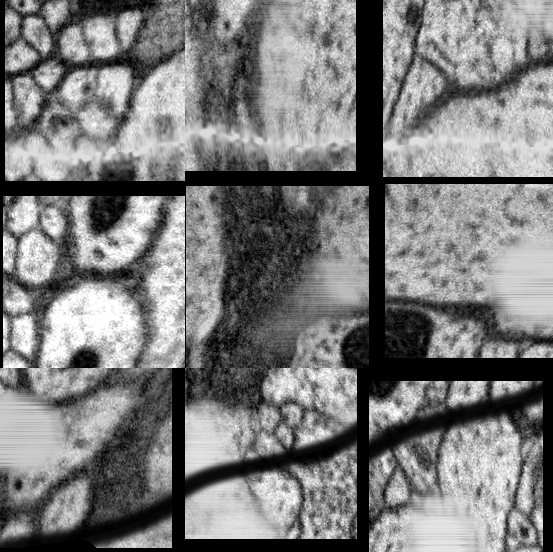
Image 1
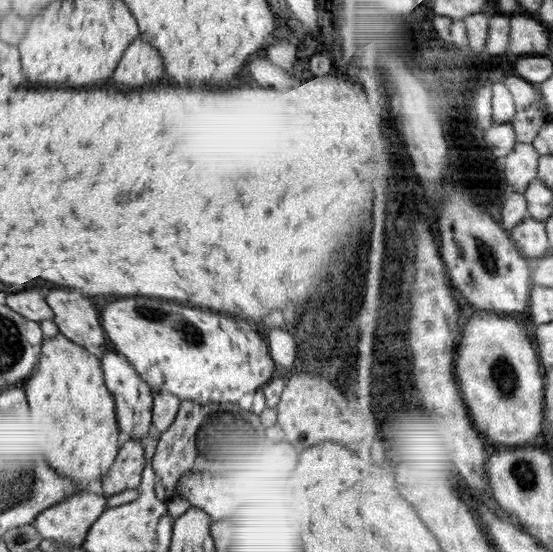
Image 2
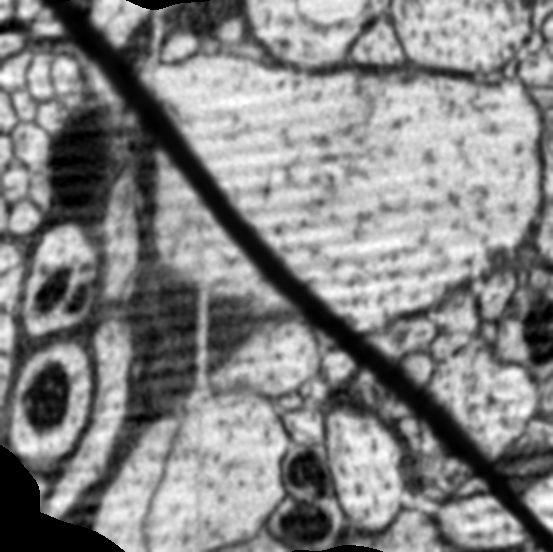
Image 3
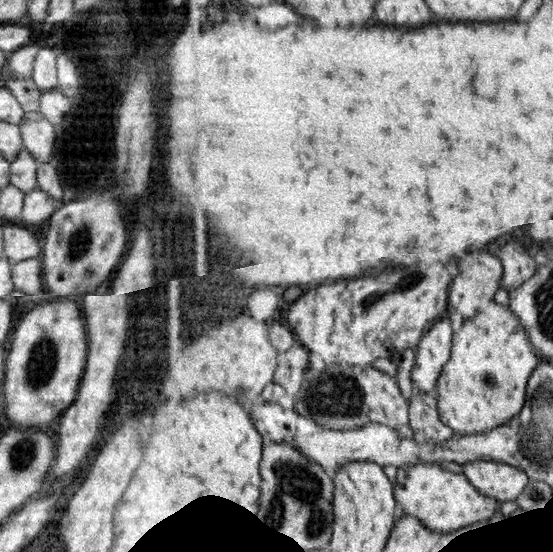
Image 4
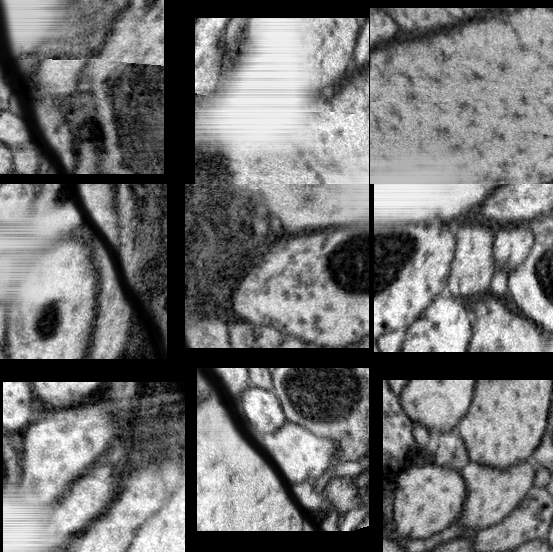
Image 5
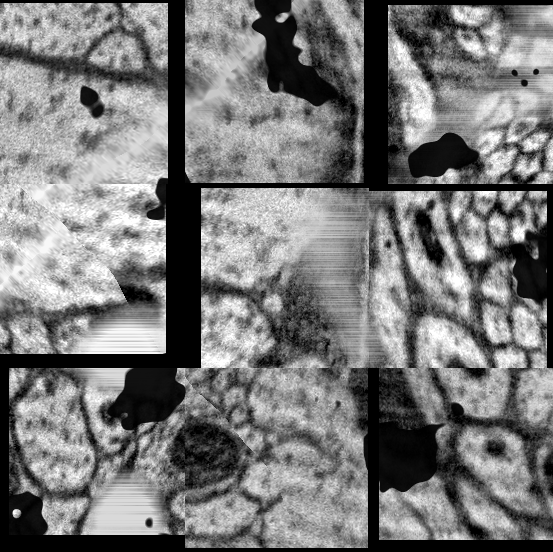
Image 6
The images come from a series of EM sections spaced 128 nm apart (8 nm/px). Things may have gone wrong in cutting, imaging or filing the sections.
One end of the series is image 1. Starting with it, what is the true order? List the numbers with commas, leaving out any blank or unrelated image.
1, 5, 6, 2, 4, 3

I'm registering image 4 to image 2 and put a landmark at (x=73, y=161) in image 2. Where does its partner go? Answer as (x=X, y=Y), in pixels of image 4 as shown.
(x=467, y=92)

